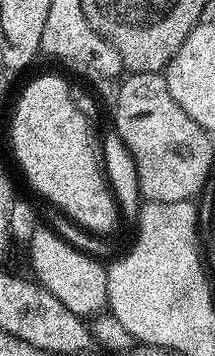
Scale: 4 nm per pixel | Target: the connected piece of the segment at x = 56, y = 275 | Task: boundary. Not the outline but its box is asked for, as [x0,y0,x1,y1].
[32,227,108,319]

